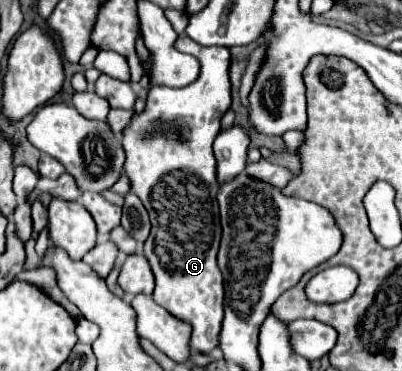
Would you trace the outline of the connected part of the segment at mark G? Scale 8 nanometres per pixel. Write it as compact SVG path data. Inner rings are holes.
M186 34L179 36L175 48L190 54L200 62L200 74L192 84L184 88L152 86L146 98L146 110L134 114L130 126L124 130L122 146L126 150L124 172L130 178L132 192L146 206L152 220L152 234L144 242L144 256L156 278L154 300L166 308L172 316L192 326L190 350L210 354L220 342L220 322L224 318L224 286L222 274L216 266L218 242L220 242L220 216L218 216L218 182L216 160L212 154L212 142L220 132L220 120L230 108L229 48L200 46Z

